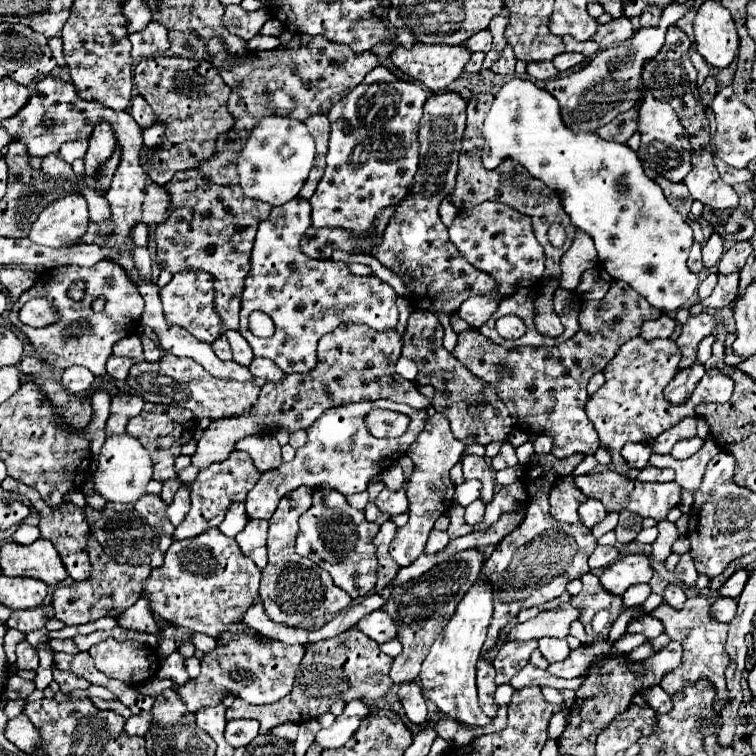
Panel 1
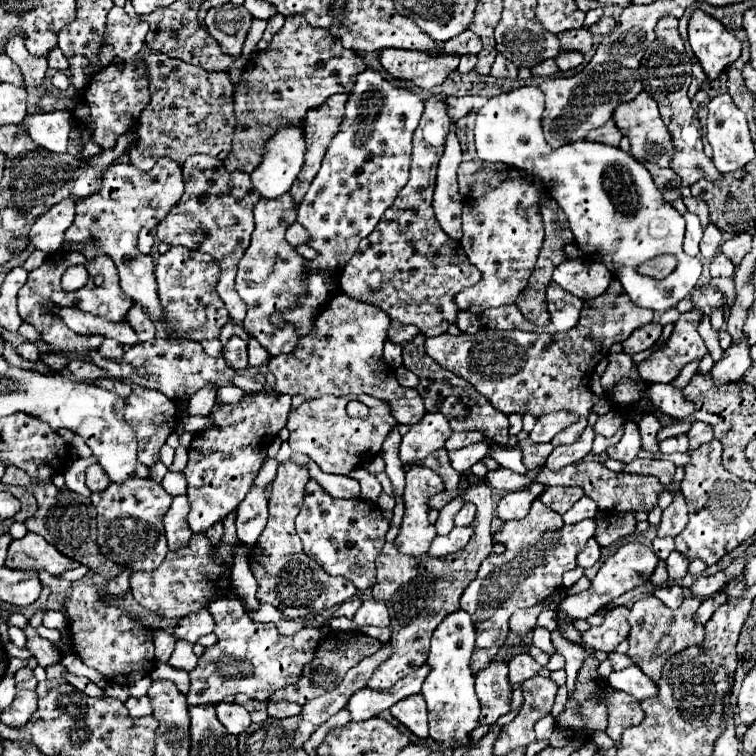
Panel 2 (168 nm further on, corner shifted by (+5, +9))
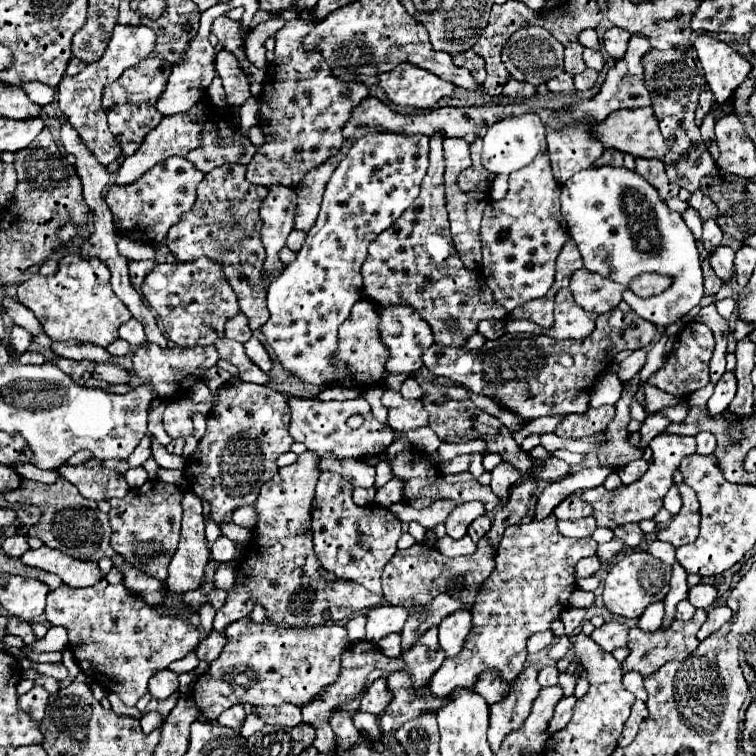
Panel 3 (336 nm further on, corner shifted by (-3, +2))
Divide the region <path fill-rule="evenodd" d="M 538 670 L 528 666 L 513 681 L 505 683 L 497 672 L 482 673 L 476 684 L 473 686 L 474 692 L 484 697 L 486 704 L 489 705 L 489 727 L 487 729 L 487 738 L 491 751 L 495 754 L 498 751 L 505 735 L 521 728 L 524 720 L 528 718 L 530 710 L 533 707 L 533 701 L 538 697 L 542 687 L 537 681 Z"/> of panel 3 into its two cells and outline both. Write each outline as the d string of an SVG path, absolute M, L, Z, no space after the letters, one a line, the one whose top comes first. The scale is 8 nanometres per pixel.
M528 666L518 677L509 682L508 694L501 701L489 705L489 727L487 738L491 751L498 751L505 735L521 728L533 707L542 687L537 681L538 670Z
M487 672L481 674L473 688L475 693L484 697L486 704L493 705L508 694L510 685L501 681L497 672Z

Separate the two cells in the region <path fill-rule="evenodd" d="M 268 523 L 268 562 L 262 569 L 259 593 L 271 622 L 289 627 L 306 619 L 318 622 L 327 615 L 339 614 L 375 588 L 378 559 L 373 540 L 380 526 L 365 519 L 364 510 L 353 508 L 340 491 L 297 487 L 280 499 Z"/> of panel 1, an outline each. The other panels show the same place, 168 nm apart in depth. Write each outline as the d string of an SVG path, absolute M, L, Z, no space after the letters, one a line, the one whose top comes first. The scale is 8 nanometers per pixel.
M304 486L289 491L280 499L268 522L268 562L262 569L259 593L269 620L289 627L295 627L306 619L318 622L327 615L339 614L353 602L346 591L335 585L327 571L296 553L298 521L312 505L312 494L313 490Z
M319 488L313 490L312 505L299 518L296 553L327 571L337 587L358 601L377 584L378 559L373 540L379 528L365 519L364 510L353 508L340 491Z

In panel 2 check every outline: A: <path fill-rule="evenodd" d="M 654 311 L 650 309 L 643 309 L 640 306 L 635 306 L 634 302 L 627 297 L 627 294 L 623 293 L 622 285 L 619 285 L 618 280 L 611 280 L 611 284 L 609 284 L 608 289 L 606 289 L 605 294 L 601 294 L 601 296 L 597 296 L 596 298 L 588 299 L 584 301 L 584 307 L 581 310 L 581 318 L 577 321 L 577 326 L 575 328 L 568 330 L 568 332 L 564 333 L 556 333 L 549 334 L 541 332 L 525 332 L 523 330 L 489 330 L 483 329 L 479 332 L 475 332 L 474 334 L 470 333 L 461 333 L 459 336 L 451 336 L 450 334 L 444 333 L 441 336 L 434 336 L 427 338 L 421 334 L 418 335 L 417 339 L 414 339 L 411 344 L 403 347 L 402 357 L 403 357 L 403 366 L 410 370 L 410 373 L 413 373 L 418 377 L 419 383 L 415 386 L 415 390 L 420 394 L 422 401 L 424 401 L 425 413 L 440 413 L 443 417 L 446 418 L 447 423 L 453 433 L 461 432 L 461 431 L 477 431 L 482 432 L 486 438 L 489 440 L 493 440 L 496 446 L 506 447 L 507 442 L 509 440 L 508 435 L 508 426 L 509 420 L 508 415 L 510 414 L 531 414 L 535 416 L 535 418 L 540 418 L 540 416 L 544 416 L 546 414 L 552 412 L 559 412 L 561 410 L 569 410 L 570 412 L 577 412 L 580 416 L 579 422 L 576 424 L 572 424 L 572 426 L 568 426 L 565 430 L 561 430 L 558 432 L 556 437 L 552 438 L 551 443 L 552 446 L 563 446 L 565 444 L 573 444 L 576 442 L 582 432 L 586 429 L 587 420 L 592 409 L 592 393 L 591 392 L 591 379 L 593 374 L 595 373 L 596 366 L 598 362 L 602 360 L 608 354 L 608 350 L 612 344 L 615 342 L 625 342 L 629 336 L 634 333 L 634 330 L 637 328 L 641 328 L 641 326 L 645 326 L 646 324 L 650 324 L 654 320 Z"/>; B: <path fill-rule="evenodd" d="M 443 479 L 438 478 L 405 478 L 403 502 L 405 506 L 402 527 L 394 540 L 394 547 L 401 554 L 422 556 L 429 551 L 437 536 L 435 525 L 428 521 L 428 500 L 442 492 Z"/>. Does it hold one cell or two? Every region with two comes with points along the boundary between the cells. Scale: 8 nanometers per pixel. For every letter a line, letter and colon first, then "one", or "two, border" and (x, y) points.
A: two, border (426, 336), (423, 344), (426, 353), (443, 368), (468, 382), (496, 409), (507, 415)
B: one

